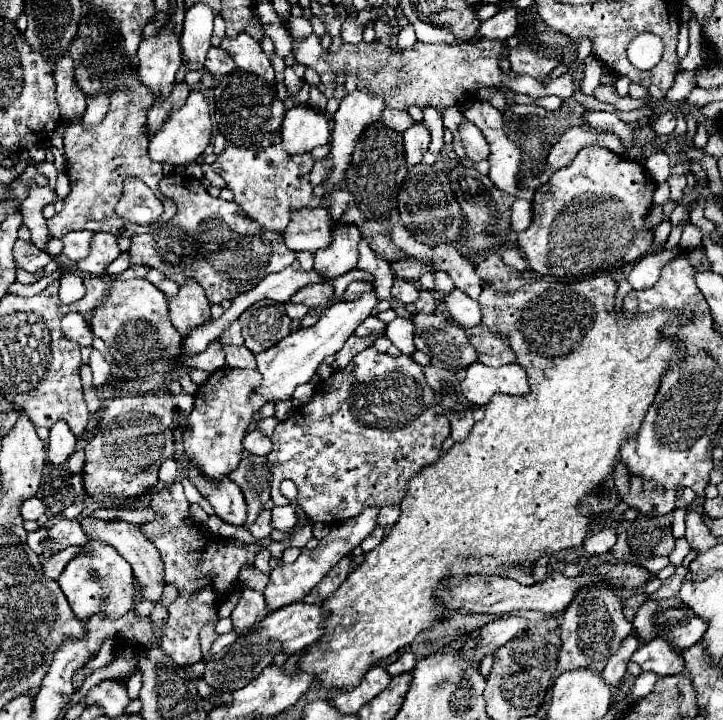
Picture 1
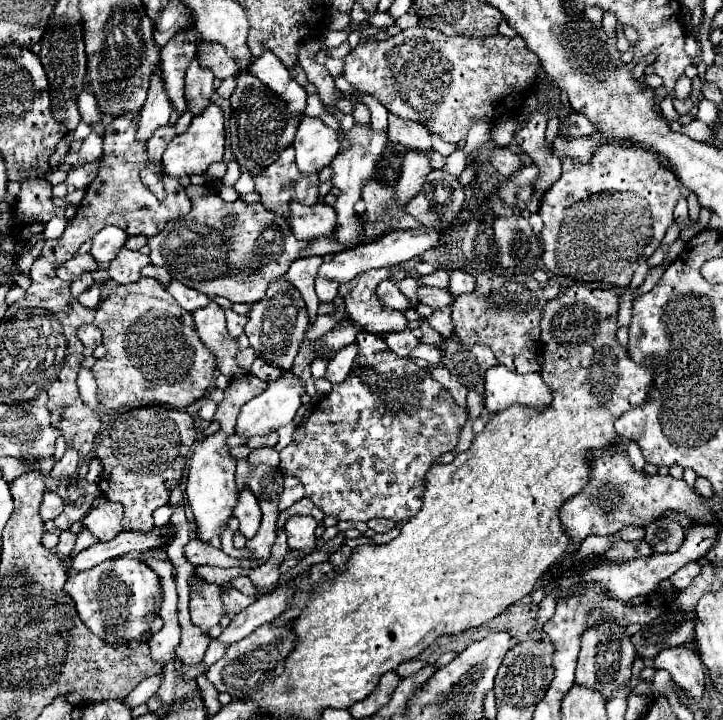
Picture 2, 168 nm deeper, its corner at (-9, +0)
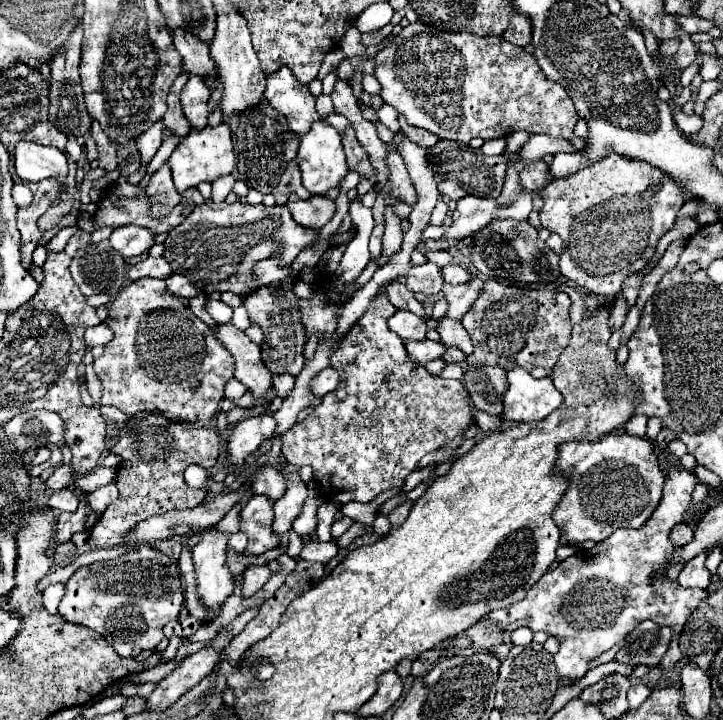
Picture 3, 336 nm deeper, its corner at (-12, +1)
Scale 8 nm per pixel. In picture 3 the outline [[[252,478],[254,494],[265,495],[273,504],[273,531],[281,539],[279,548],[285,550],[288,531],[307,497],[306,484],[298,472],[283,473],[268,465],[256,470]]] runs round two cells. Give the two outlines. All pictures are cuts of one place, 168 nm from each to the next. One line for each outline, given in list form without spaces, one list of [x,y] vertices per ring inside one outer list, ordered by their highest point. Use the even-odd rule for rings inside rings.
[[[266,465],[256,470],[252,478],[254,494],[265,495],[272,504],[285,495],[287,485],[280,470]]]
[[[298,472],[283,473],[283,476],[287,486],[285,495],[273,504],[273,531],[281,539],[279,548],[285,550],[289,544],[288,531],[300,514],[307,497],[307,487]]]

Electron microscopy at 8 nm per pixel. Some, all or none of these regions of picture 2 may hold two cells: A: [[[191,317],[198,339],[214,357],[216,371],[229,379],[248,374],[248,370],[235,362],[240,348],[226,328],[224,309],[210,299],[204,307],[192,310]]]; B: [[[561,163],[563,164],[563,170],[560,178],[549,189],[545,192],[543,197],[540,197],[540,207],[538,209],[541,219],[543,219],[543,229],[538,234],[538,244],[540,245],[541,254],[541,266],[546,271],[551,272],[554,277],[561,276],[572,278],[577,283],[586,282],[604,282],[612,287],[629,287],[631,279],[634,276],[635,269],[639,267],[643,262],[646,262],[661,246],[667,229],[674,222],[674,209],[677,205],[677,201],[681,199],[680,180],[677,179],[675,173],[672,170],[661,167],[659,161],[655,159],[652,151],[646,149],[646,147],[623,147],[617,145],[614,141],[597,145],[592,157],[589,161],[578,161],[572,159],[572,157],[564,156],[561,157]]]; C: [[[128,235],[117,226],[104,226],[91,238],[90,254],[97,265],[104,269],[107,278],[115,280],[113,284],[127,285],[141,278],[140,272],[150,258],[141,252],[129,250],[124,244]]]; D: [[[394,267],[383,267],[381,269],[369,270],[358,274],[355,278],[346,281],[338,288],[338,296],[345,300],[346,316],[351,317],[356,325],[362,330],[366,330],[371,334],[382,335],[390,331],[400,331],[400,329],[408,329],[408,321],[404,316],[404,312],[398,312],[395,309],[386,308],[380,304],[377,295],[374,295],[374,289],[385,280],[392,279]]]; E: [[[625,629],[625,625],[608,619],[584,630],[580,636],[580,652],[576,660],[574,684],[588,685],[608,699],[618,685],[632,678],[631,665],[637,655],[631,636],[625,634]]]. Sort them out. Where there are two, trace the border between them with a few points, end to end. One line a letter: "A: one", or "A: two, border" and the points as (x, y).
A: one
B: one
C: two, border (123, 247), (118, 250), (103, 268)
D: one
E: one

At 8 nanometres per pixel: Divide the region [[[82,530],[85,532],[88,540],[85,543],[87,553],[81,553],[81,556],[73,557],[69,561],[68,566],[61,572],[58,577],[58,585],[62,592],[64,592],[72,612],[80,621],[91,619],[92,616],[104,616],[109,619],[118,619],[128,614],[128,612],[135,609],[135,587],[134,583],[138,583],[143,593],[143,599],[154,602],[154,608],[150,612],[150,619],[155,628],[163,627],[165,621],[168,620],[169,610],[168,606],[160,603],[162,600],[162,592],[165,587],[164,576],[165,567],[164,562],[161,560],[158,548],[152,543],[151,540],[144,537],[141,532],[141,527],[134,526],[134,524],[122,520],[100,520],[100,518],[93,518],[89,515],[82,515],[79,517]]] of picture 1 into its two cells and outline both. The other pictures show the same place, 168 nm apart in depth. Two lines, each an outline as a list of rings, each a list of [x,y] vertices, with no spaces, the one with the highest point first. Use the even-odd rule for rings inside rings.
[[[82,515],[79,517],[79,520],[88,540],[95,540],[96,542],[100,542],[100,544],[108,545],[112,549],[116,549],[118,554],[120,554],[124,560],[128,561],[128,564],[132,567],[135,581],[139,584],[141,593],[143,593],[143,599],[145,598],[145,600],[154,602],[154,608],[152,608],[149,616],[152,625],[155,626],[155,628],[163,627],[165,621],[168,620],[169,610],[168,606],[160,603],[165,587],[165,567],[158,548],[156,548],[151,540],[144,537],[143,532],[141,532],[141,527],[134,526],[132,523],[120,519],[100,520],[100,518],[93,518],[89,515]]]
[[[87,540],[84,546],[88,552],[73,557],[57,579],[76,618],[86,621],[92,616],[99,615],[118,619],[133,611],[136,606],[134,587],[136,581],[128,561],[124,560],[116,549],[95,540]]]

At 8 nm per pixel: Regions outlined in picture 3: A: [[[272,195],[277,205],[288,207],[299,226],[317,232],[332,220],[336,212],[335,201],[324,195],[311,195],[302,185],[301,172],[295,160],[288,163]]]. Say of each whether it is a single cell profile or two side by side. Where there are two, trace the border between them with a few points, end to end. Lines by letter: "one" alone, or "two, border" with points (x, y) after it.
A: two, border (311, 195), (307, 198), (301, 198), (293, 192), (287, 198), (285, 205)

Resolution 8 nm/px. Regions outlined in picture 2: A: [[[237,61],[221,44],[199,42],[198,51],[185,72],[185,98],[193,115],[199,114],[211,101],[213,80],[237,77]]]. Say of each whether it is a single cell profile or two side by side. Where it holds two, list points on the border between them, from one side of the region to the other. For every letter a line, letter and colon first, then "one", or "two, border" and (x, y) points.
A: two, border (199, 51), (200, 63), (206, 66), (215, 77)

